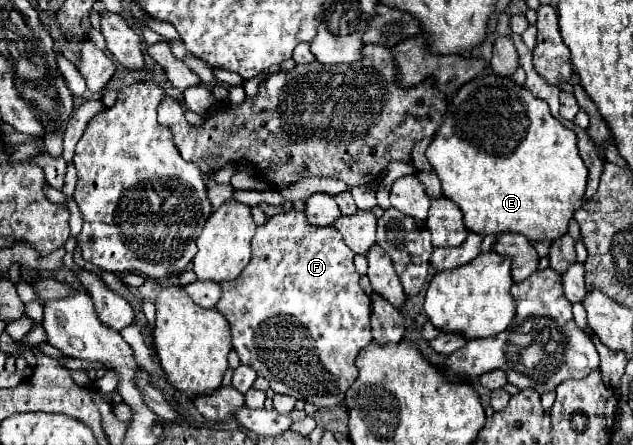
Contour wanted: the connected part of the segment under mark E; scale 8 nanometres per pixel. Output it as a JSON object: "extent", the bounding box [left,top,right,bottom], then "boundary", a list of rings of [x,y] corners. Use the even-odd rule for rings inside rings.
{"extent":[426,73,588,241],"boundary":[[[490,73],[462,85],[450,99],[426,157],[442,181],[444,195],[462,209],[466,229],[478,235],[522,233],[530,241],[554,241],[566,233],[570,217],[584,201],[588,169],[578,155],[576,133],[554,119],[546,103],[516,85],[512,77]]]}

